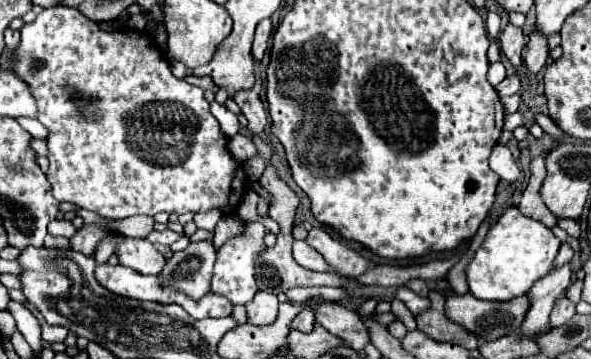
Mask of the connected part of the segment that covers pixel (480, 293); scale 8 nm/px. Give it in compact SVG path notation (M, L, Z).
M510 207L488 229L484 243L476 249L464 271L470 293L488 301L508 301L526 295L528 289L550 271L558 249L560 239L546 225L524 217L516 207Z

